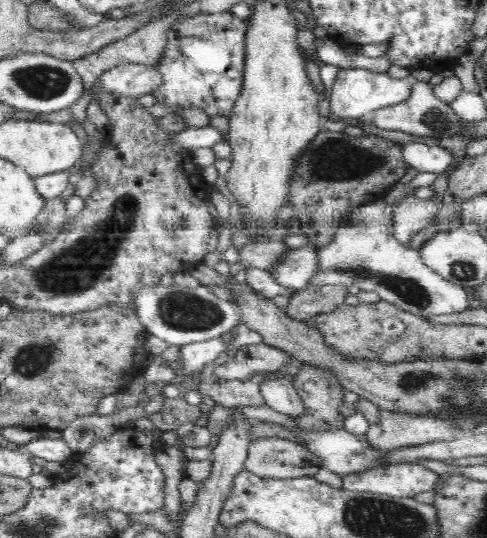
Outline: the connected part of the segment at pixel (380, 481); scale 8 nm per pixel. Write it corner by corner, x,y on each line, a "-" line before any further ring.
417,462
376,466
363,472
341,475
343,487
348,490
370,490
394,497
414,497
431,490
439,480
438,474

